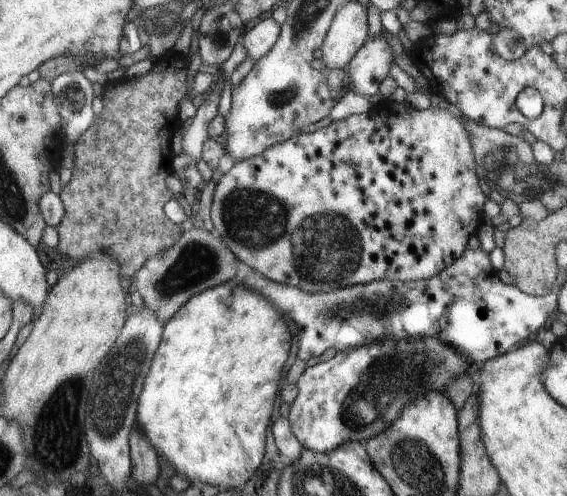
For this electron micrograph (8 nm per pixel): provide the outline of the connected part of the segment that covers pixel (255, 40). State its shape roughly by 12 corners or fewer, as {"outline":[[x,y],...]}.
{"outline":[[266,17],[242,32],[245,56],[256,61],[270,51],[280,26]]}

